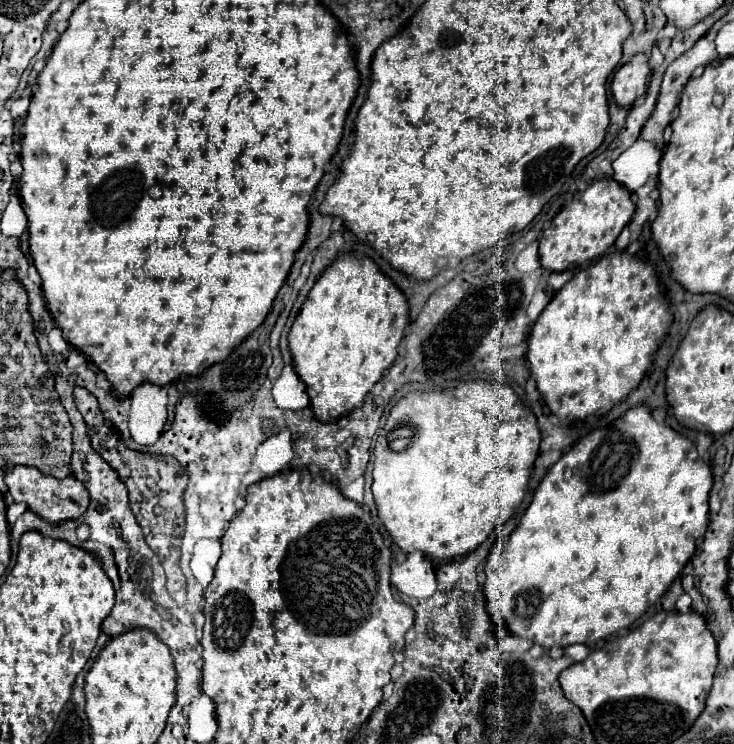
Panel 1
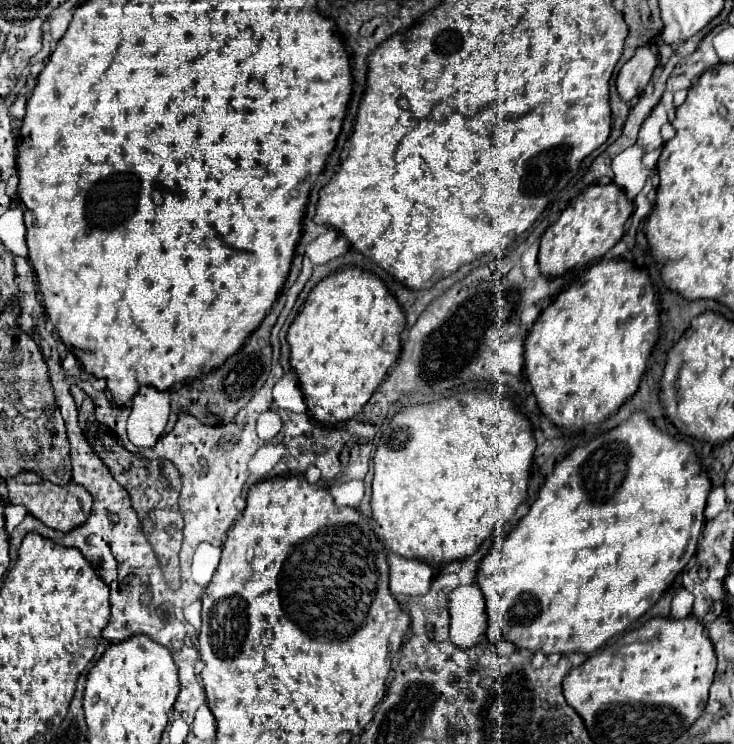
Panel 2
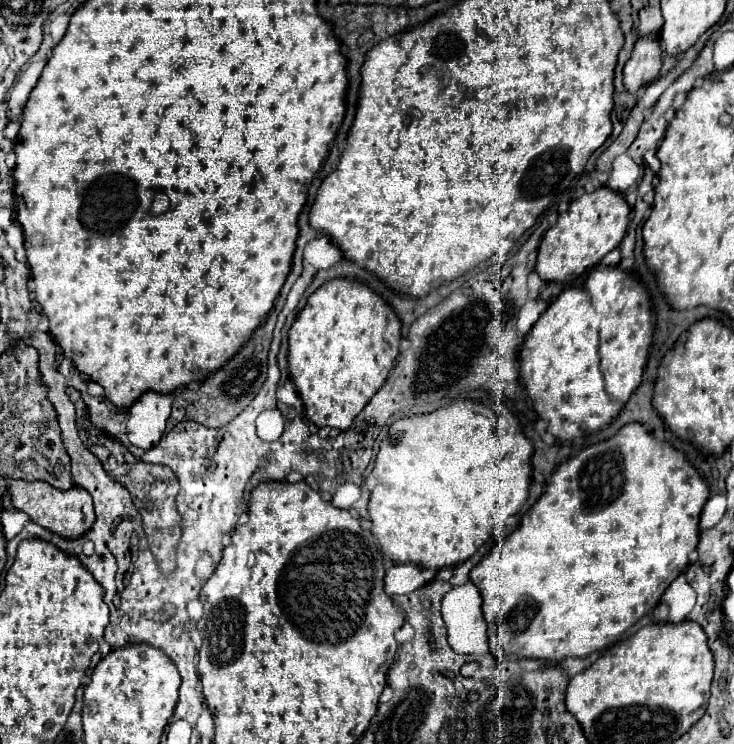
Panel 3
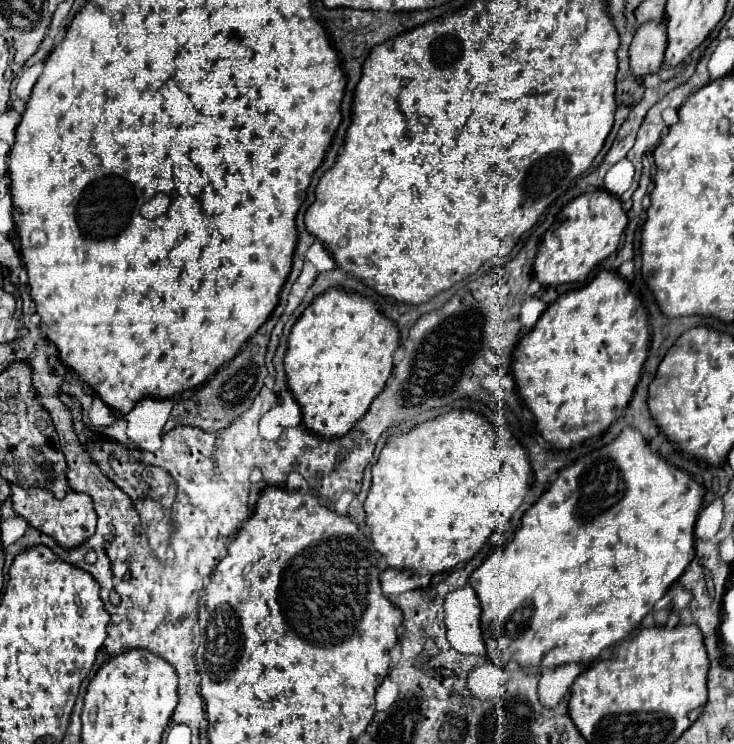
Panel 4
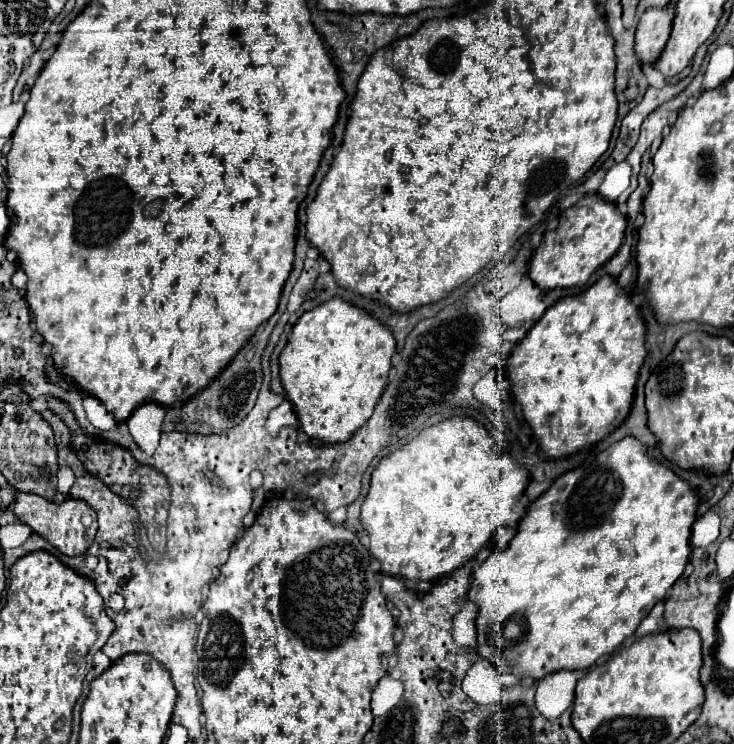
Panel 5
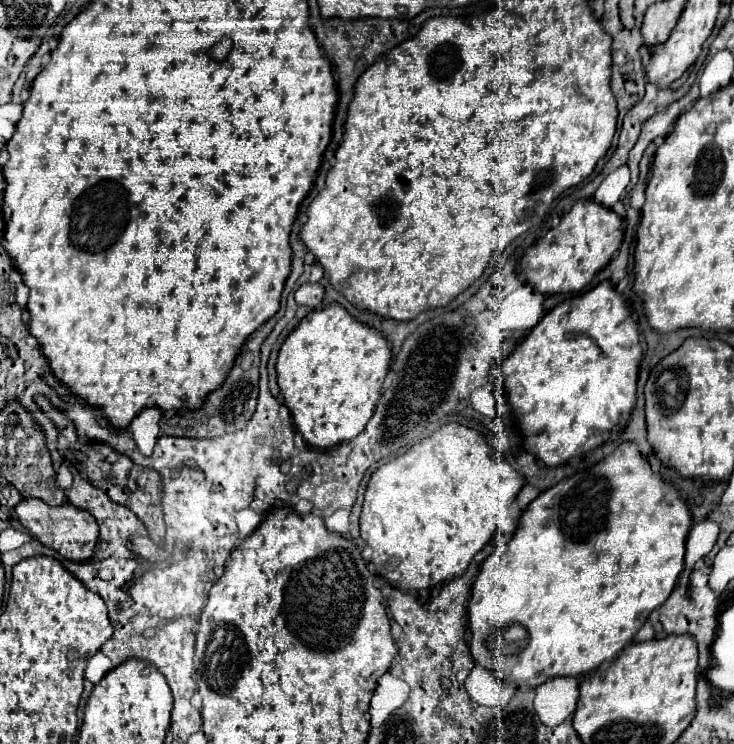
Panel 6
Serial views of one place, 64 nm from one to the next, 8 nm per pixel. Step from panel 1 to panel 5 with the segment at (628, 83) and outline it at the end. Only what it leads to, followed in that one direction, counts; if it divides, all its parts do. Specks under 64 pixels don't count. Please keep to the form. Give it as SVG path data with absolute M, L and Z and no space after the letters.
M672 6L662 10L648 10L640 18L636 28L636 44L634 54L640 64L656 64L660 52L664 50L672 26Z

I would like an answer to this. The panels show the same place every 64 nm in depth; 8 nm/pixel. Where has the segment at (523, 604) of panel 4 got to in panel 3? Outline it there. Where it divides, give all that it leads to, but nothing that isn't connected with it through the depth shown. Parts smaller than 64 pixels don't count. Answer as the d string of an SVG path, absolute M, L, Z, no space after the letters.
M630 422L622 426L612 438L602 440L598 444L592 444L584 450L580 450L576 456L562 462L556 472L552 474L550 482L546 484L544 494L540 500L522 516L522 522L518 530L514 530L510 536L500 542L500 554L493 554L493 548L480 564L470 572L470 580L480 588L480 594L484 598L482 610L486 622L498 624L498 640L500 650L510 652L514 658L546 658L548 662L562 662L568 656L588 656L600 648L607 648L612 643L620 640L632 624L642 618L646 612L650 612L658 602L664 590L670 586L670 582L688 566L690 554L698 546L700 536L700 514L710 496L710 488L706 480L698 474L698 470L688 462L686 454L676 450L670 442L658 440L644 422Z

